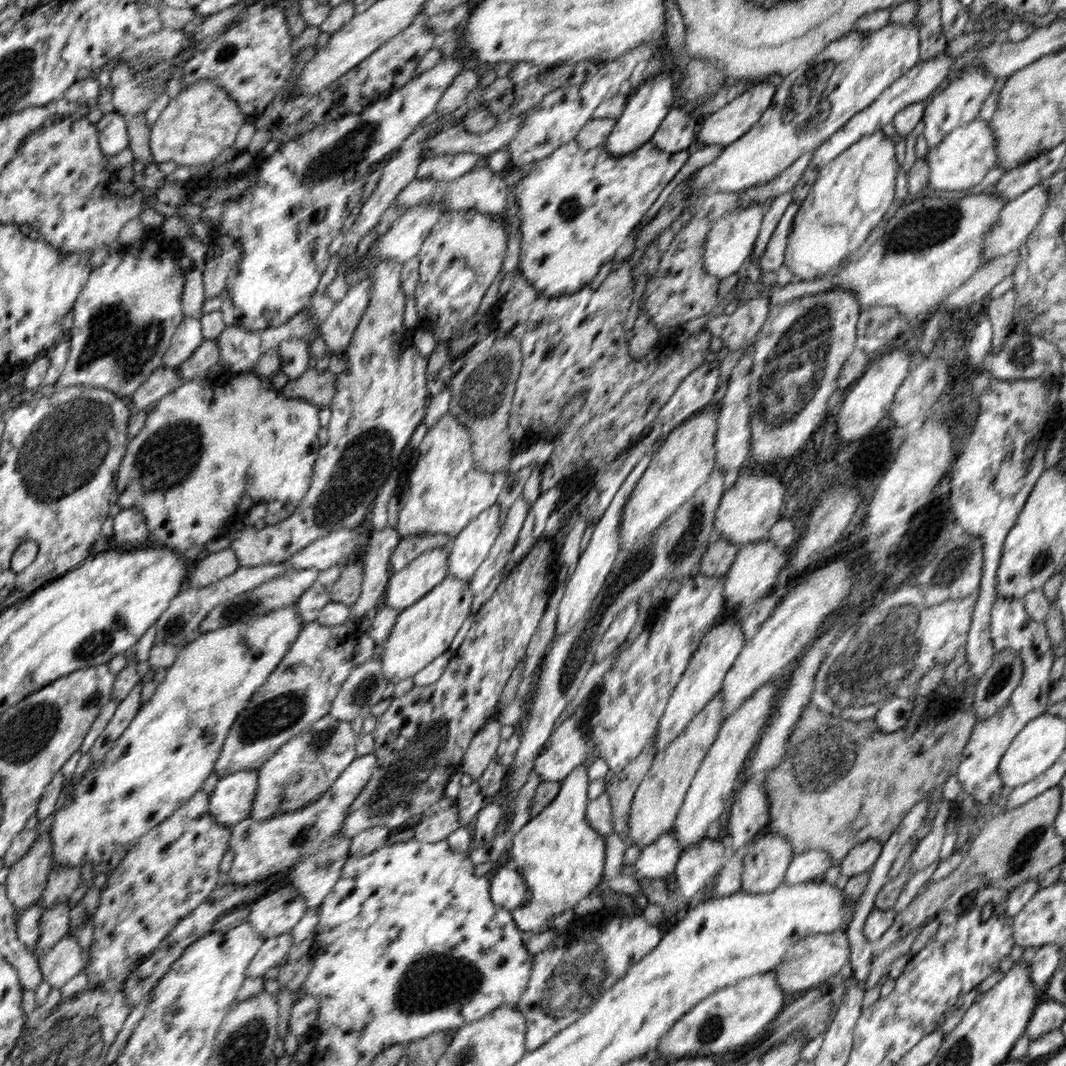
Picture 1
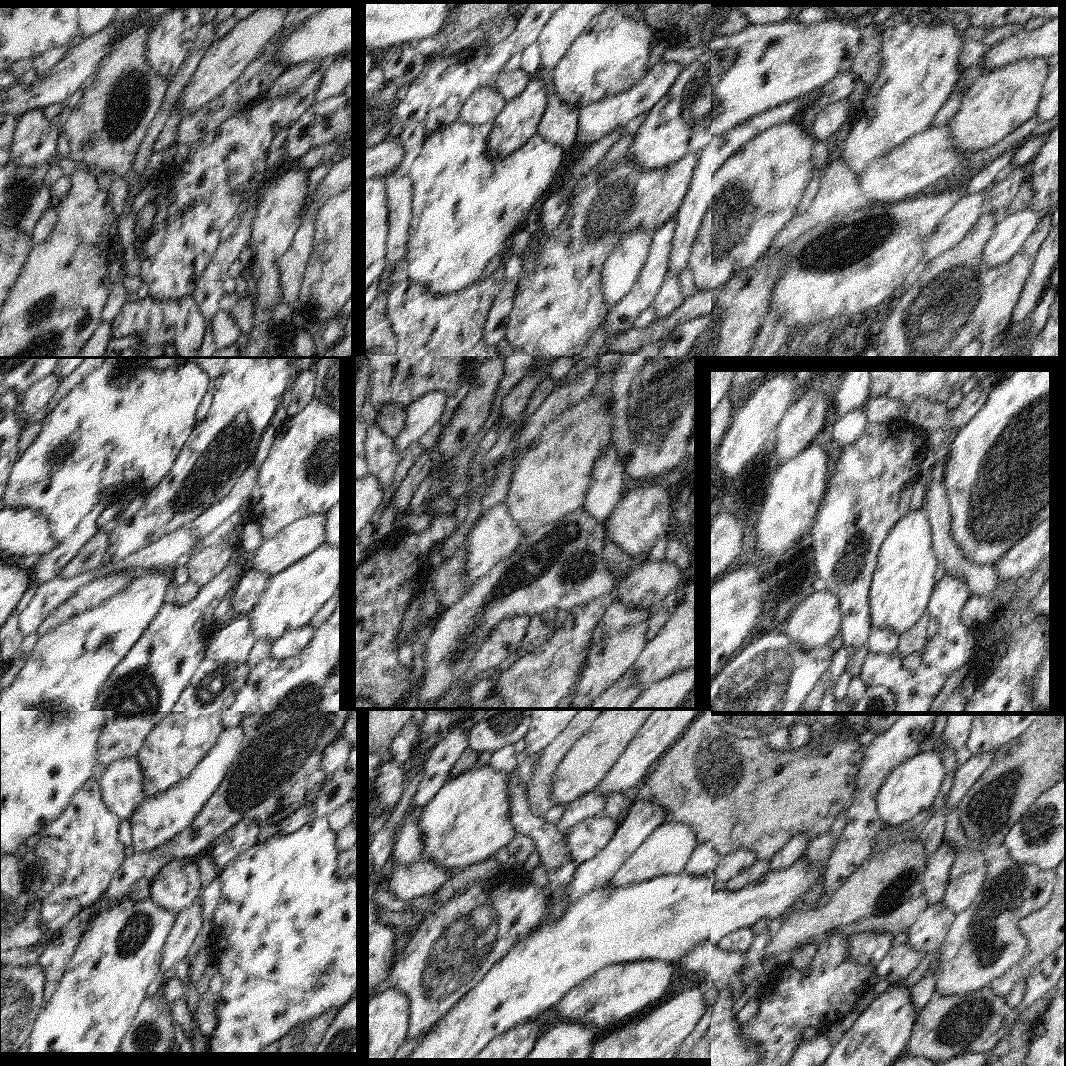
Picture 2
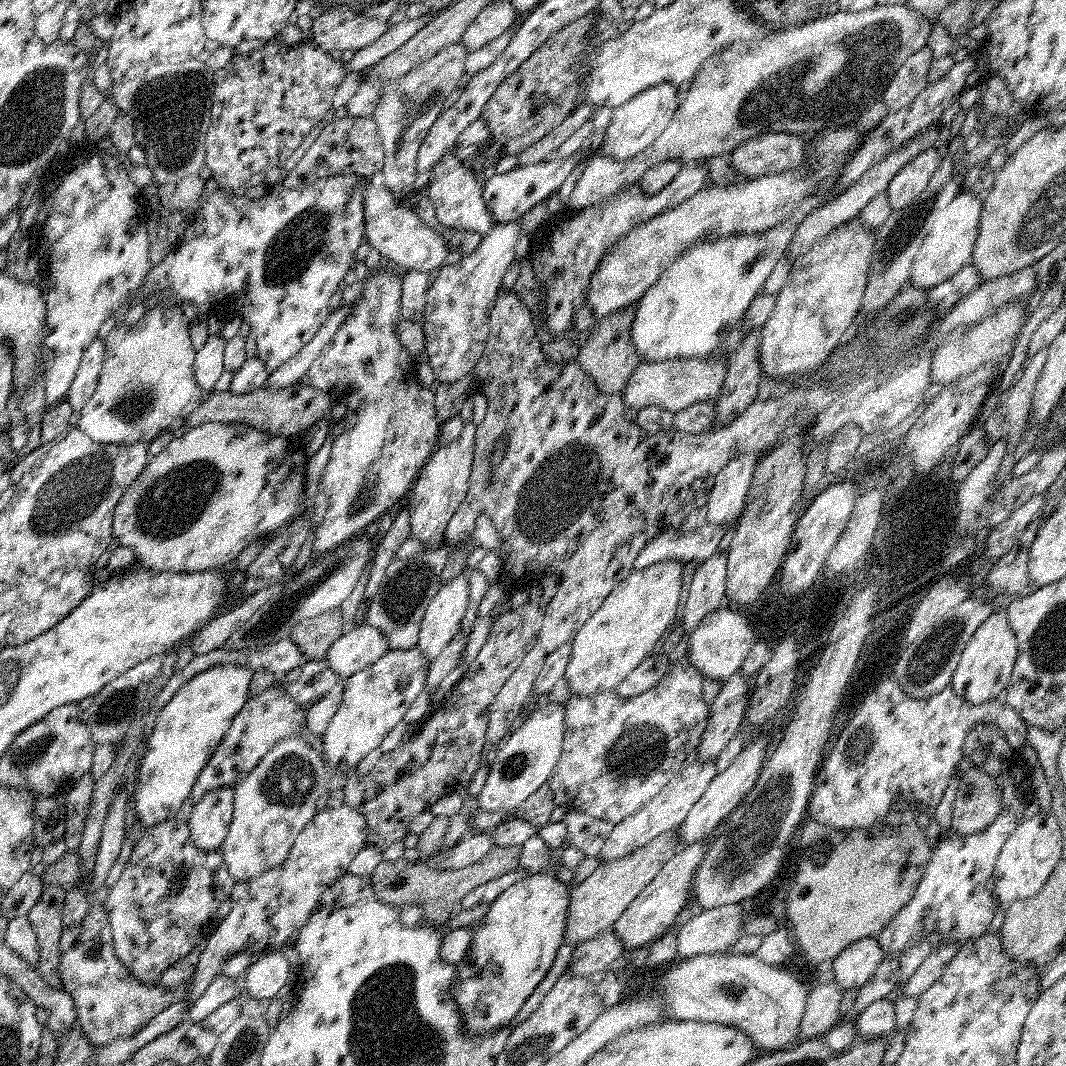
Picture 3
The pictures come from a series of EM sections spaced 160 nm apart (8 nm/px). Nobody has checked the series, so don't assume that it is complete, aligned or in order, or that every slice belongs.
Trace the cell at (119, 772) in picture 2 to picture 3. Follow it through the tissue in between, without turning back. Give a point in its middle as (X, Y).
(211, 821)

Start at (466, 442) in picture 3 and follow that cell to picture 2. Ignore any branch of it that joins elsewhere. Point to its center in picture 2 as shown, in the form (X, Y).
(319, 459)

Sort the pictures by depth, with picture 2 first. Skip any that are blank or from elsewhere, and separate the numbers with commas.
2, 1, 3

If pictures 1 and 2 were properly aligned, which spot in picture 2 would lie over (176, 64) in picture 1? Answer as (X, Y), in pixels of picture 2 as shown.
(97, 61)

